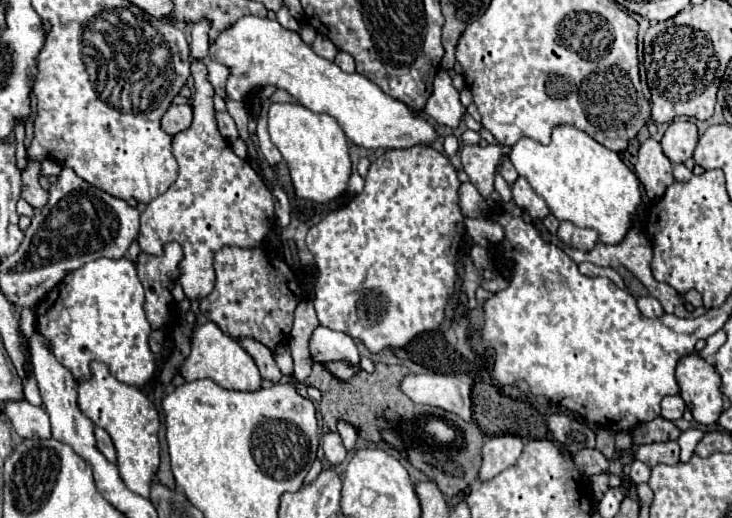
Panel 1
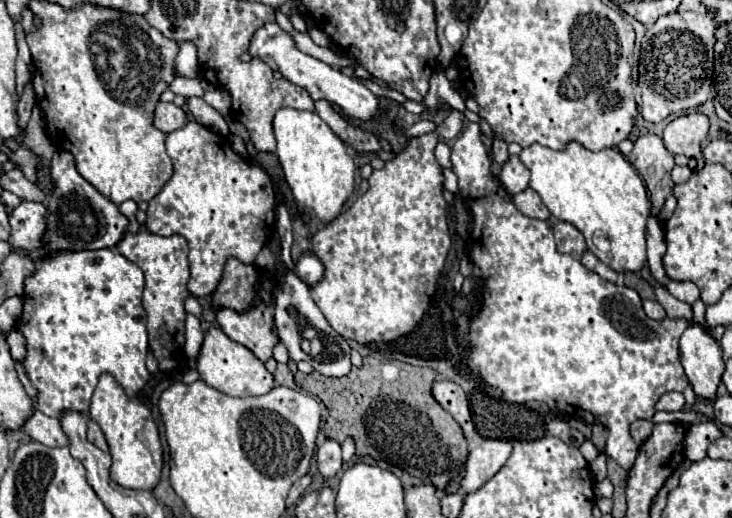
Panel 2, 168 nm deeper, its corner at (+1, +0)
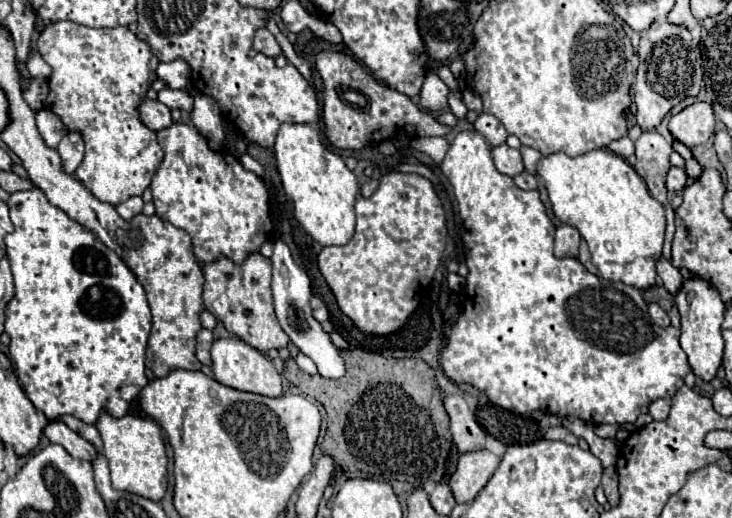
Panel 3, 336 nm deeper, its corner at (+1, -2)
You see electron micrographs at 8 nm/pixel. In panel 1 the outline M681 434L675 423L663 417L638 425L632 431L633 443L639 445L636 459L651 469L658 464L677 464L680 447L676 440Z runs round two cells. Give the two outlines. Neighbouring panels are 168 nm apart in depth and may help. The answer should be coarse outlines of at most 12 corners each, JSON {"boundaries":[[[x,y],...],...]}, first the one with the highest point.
{"boundaries":[[[655,418],[632,431],[635,444],[676,441],[675,423]],[[676,441],[639,445],[636,459],[653,469],[677,464]]]}

